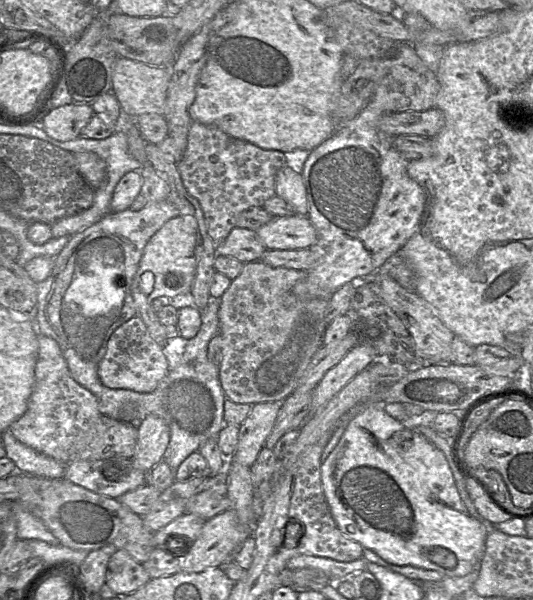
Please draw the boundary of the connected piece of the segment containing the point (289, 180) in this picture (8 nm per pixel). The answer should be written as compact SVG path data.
M288 165L276 174L275 192L294 207L296 215L308 215L307 190L303 178Z

